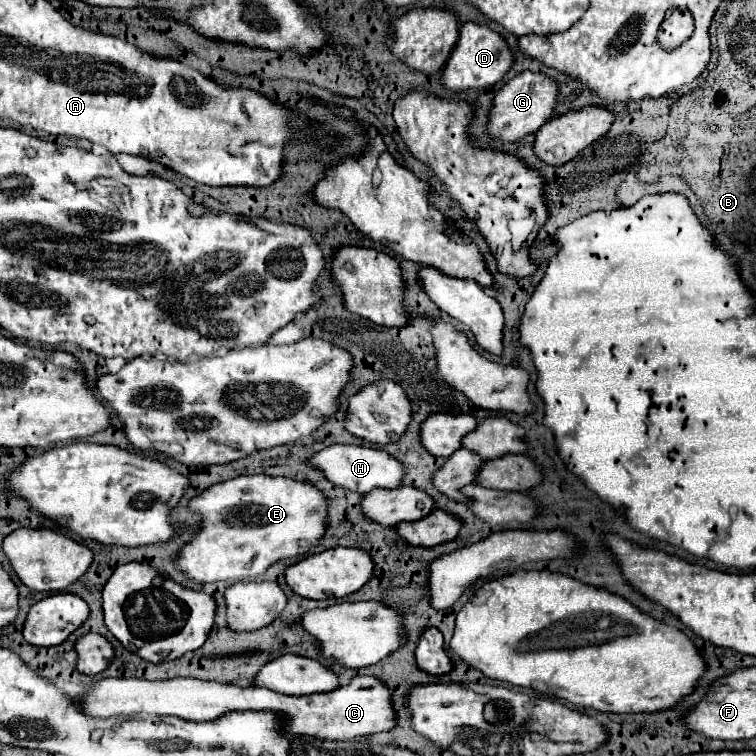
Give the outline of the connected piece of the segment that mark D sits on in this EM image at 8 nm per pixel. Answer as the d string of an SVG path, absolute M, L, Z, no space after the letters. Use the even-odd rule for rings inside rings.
M468 22L460 26L458 42L450 52L450 58L440 70L440 84L444 90L450 90L450 92L462 92L470 88L476 88L476 90L488 88L498 80L502 80L502 76L510 70L510 66L512 66L512 54L504 38L486 26L476 26Z

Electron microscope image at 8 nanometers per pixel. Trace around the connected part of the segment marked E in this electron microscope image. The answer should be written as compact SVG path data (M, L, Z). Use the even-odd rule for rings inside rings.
M236 476L232 480L214 484L206 488L202 494L194 496L188 502L188 510L202 518L198 532L186 542L178 556L174 558L174 568L178 568L188 580L196 584L218 582L218 580L254 580L266 572L270 564L280 558L290 558L296 554L308 552L324 534L326 526L326 502L324 496L304 482L296 482L284 476Z

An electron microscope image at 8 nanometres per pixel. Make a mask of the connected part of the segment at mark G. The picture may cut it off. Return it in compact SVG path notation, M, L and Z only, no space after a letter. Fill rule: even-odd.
M526 70L526 72L518 74L516 78L508 80L500 90L494 92L492 108L490 108L488 122L486 122L488 136L492 136L494 140L500 140L500 142L518 142L526 134L536 132L546 120L552 118L556 94L558 94L556 84L544 74Z

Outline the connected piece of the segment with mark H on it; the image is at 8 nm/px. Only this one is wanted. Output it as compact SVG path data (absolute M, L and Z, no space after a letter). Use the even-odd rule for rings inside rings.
M330 444L324 450L312 454L306 460L308 466L322 470L322 474L340 488L352 490L352 492L368 492L374 488L396 488L400 486L402 480L402 466L396 462L388 452L384 450L374 450L374 448L364 448L364 446L346 446L346 444Z

